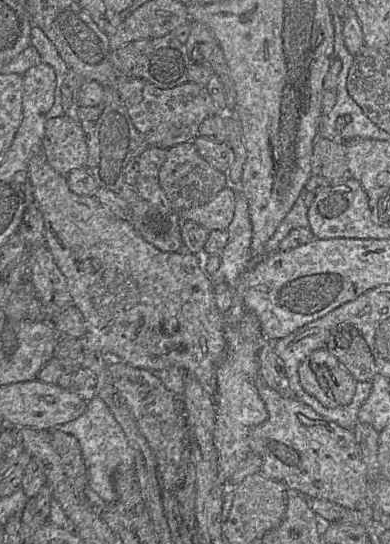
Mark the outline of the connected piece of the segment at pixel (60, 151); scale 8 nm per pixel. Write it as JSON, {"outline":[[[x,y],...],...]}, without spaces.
{"outline":[[[65,115],[47,119],[42,150],[50,166],[62,175],[86,167],[88,147],[80,122]]]}

